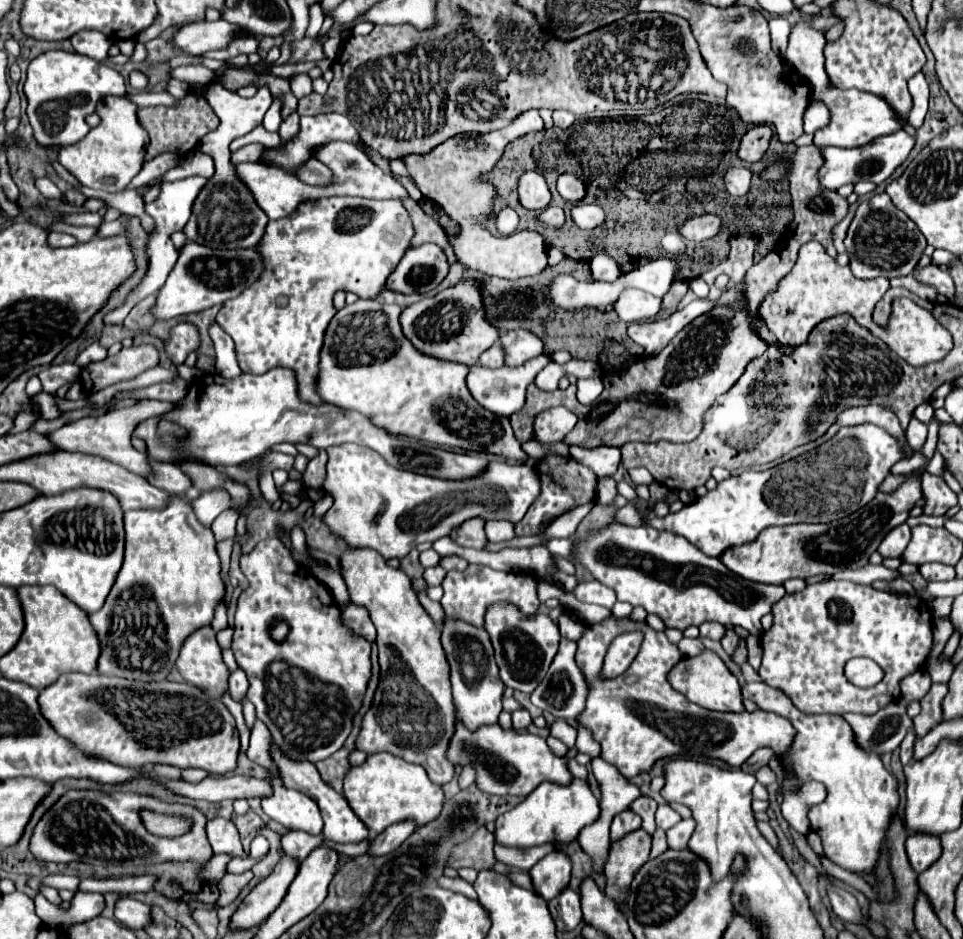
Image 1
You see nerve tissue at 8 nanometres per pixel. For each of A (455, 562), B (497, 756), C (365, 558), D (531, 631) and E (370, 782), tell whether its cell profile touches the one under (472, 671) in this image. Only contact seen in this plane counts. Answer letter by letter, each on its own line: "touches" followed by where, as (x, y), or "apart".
A: apart
B: touches (478, 729)
C: touches (449, 673)
D: touches (494, 657)
E: apart

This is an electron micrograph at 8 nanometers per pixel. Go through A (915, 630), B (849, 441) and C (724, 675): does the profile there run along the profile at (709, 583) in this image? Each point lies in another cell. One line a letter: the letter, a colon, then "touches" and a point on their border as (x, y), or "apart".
A: touches (776, 601)
B: touches (684, 538)
C: apart

